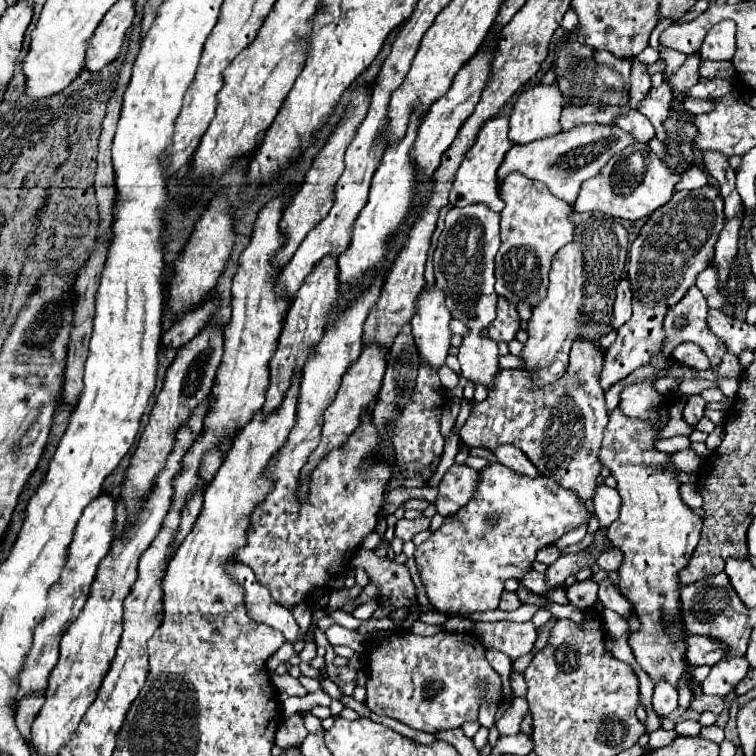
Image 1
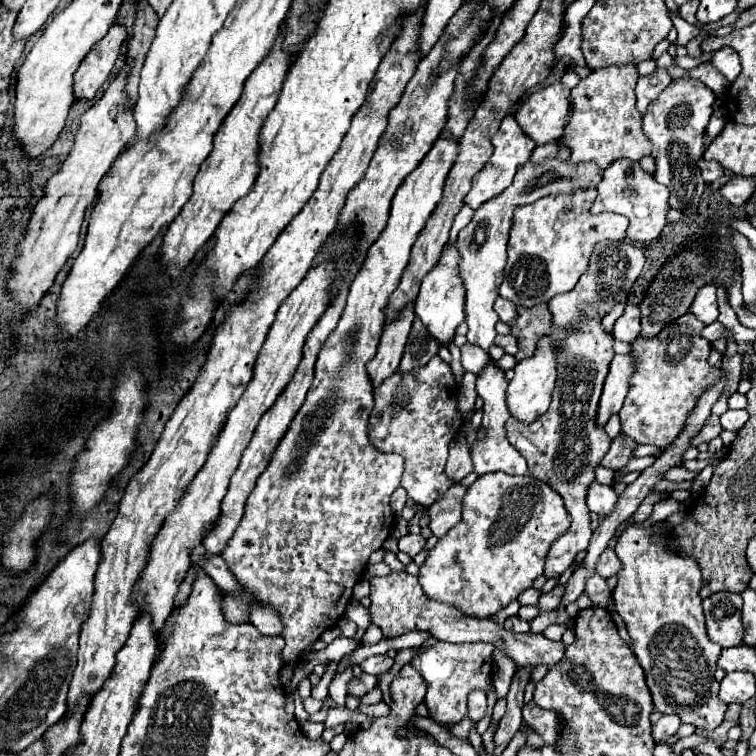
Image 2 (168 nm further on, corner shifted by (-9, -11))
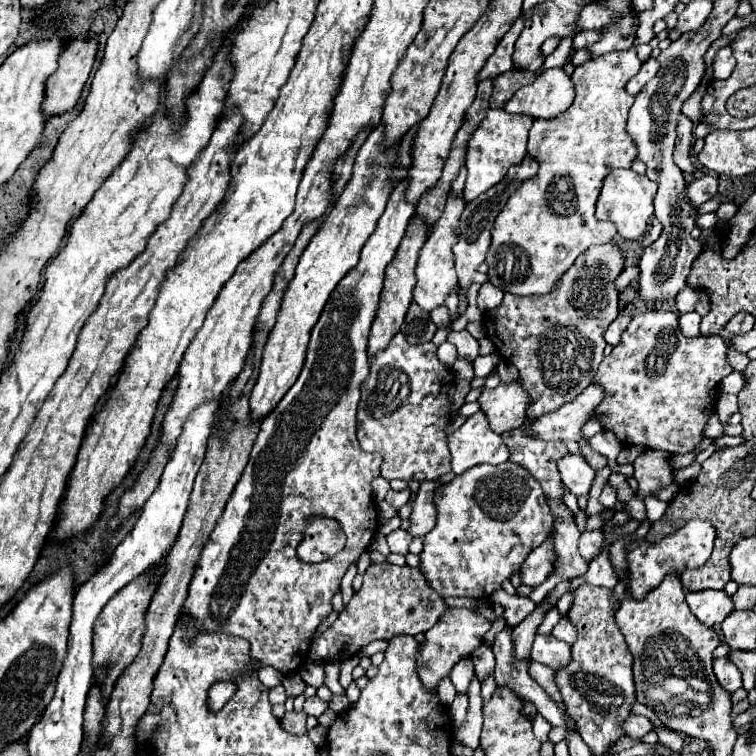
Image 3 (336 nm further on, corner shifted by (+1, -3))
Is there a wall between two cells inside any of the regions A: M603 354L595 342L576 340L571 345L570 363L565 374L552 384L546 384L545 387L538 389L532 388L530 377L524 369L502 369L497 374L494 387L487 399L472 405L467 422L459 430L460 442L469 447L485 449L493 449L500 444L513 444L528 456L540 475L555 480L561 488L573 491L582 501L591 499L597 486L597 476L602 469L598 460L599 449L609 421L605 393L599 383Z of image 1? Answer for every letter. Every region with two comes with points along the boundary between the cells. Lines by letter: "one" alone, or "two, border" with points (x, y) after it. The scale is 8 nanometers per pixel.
A: one

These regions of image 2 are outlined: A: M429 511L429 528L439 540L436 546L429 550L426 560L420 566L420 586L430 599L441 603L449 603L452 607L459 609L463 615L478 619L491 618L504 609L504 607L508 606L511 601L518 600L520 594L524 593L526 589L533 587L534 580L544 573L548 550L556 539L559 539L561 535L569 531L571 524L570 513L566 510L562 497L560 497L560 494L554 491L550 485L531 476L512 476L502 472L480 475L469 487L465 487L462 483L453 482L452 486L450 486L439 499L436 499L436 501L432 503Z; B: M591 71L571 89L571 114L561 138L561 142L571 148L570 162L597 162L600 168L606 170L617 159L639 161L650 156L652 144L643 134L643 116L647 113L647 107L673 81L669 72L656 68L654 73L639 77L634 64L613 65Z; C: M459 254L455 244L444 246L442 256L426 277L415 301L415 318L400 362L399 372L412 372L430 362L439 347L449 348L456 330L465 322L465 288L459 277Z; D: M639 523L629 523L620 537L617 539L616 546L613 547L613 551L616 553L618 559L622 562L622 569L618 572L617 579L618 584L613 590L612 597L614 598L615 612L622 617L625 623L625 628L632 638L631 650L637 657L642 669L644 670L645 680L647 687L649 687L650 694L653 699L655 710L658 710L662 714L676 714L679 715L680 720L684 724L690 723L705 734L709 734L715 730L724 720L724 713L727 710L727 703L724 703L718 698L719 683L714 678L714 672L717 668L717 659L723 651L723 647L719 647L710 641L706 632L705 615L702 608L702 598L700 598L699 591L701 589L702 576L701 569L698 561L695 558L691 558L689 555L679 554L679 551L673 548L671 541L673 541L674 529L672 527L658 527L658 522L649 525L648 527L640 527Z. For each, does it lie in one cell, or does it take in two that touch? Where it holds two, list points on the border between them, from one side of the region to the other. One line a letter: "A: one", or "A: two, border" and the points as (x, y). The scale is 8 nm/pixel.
A: two, border (469, 487), (461, 500), (461, 518), (455, 525), (438, 537)
B: two, border (639, 77), (636, 81), (634, 93), (636, 99), (635, 106), (642, 116)
C: two, border (415, 318), (421, 322), (439, 346)
D: one

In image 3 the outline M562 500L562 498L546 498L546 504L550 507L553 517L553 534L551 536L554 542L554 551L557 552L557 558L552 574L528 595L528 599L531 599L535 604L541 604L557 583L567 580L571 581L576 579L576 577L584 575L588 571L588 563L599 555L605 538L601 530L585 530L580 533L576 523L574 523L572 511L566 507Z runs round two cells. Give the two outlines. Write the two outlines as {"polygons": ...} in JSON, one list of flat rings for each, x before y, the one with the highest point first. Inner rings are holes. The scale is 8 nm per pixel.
{"polygons":[[[546,498,546,504,550,507,553,517,553,534,551,536,557,558,552,574,528,595,528,599,535,604,541,604,557,583,571,581,588,571,589,562,582,558,578,551,581,533,574,523,572,511,562,500,562,498]],[[585,530,580,534,578,542,578,551,582,558,591,562,599,555,601,545,604,541,604,535,601,530]]]}

